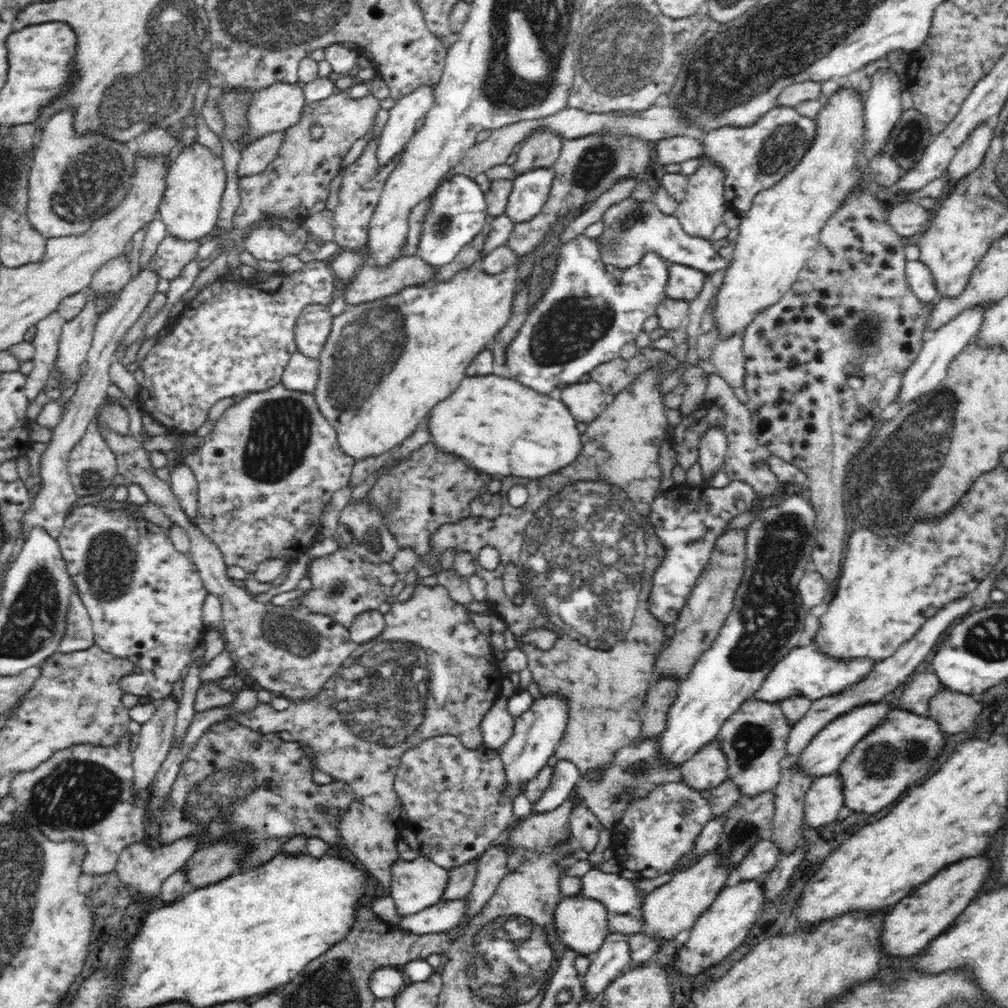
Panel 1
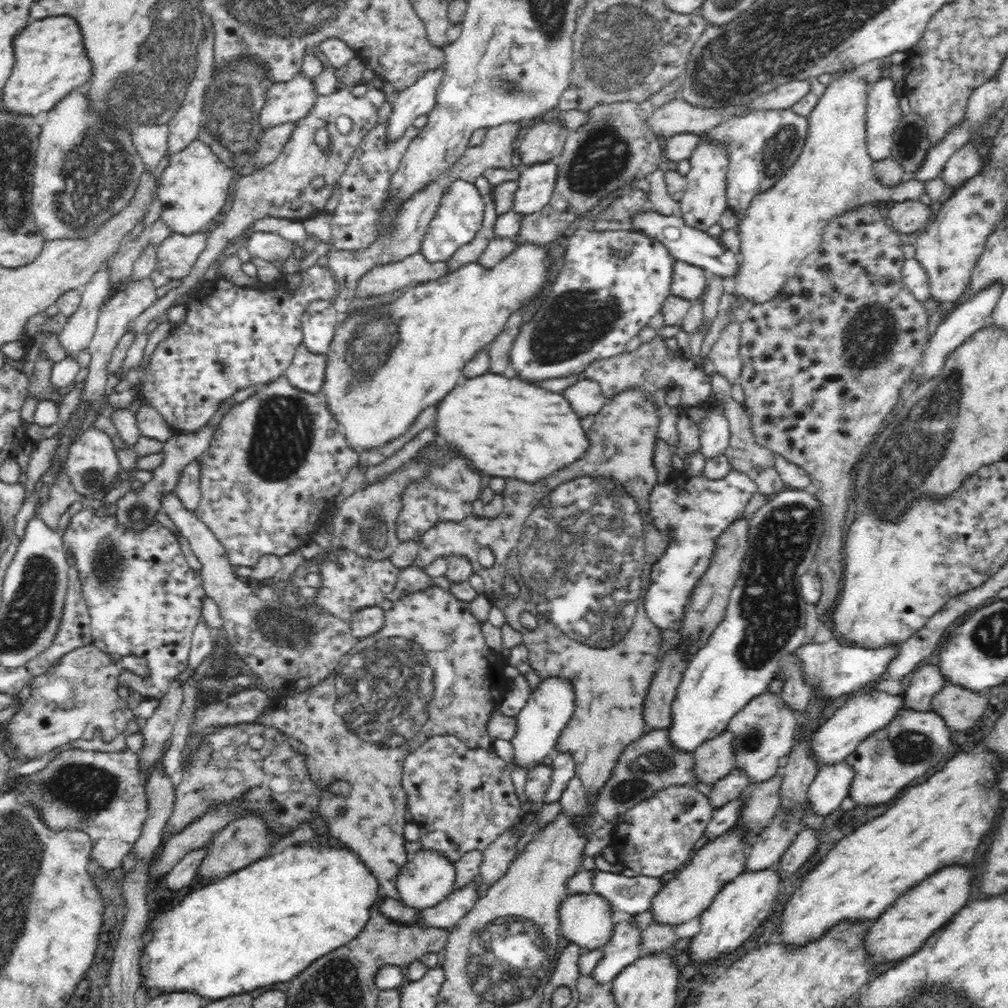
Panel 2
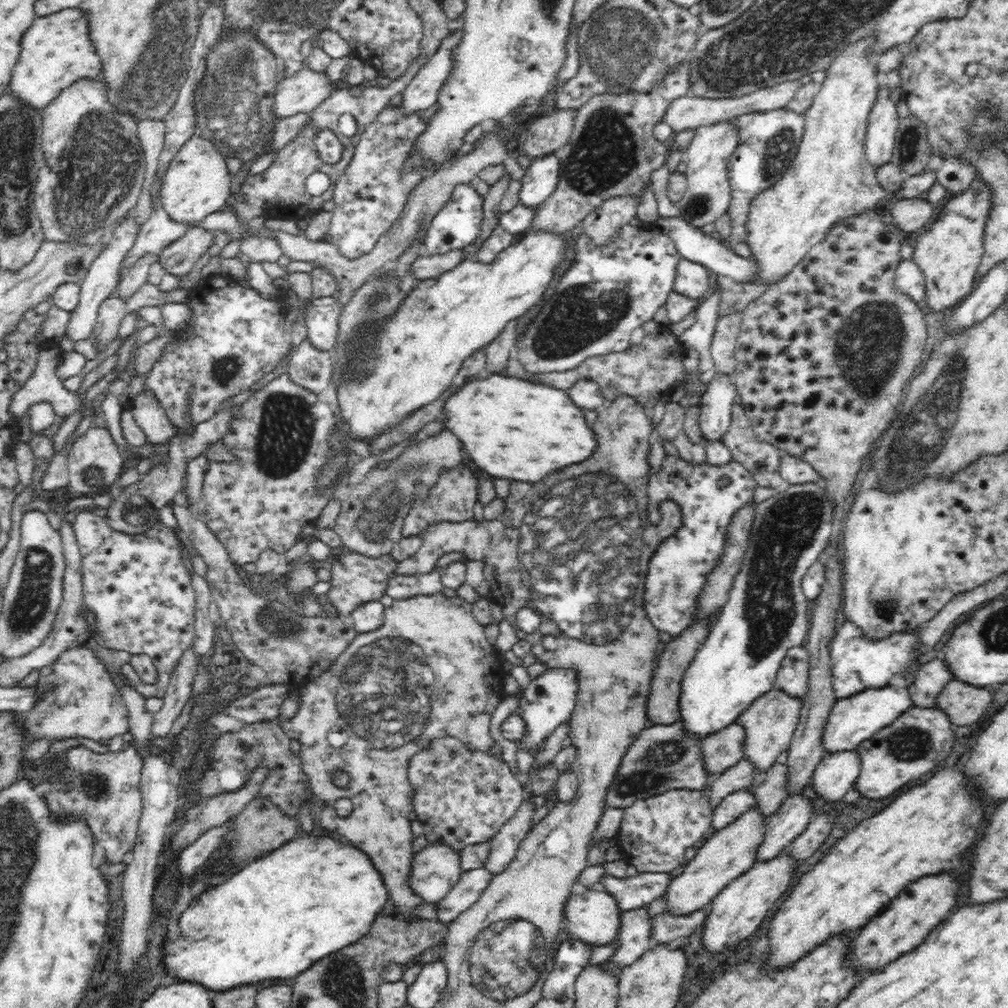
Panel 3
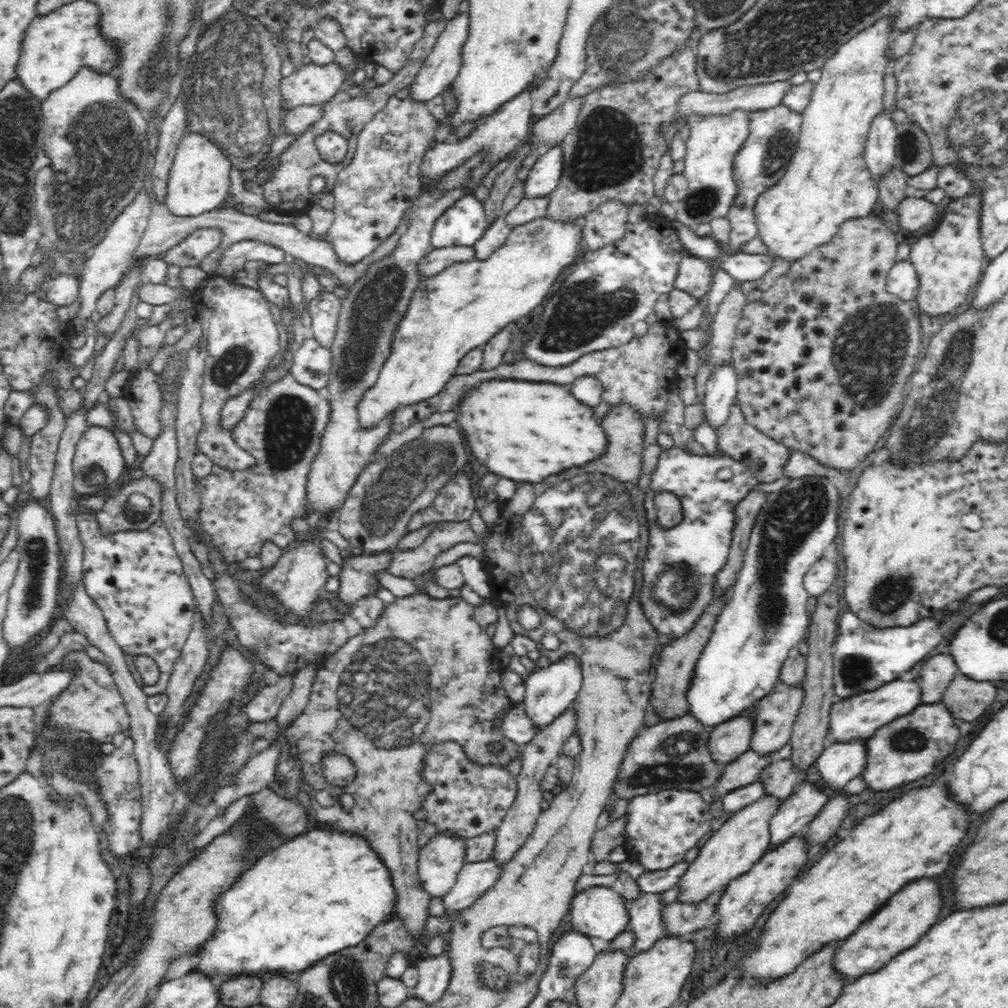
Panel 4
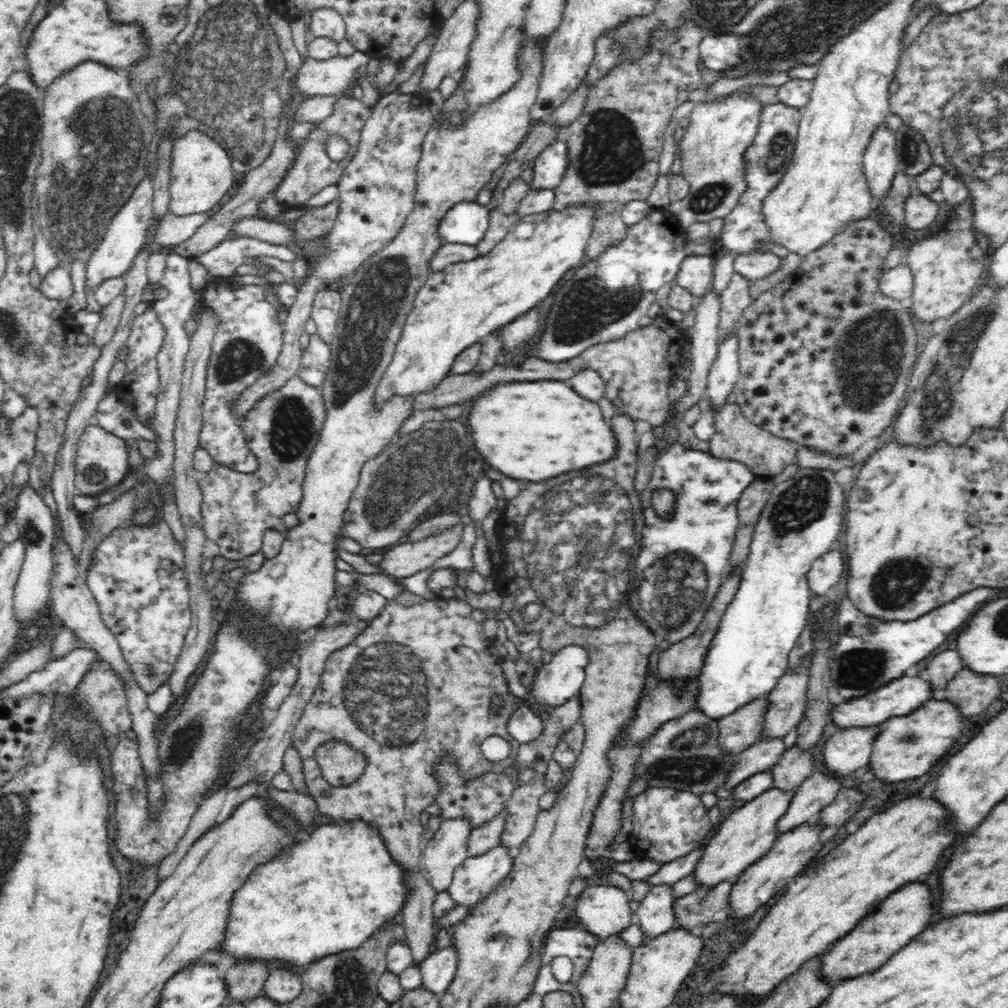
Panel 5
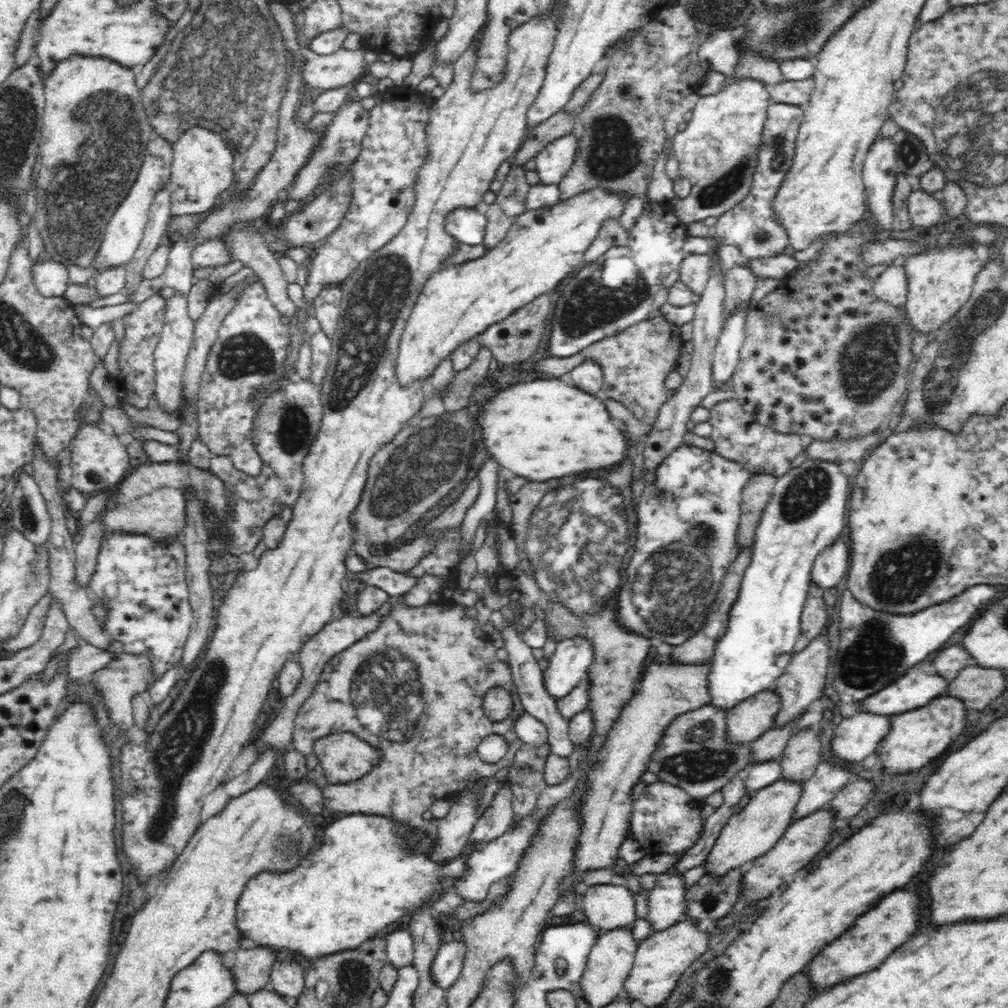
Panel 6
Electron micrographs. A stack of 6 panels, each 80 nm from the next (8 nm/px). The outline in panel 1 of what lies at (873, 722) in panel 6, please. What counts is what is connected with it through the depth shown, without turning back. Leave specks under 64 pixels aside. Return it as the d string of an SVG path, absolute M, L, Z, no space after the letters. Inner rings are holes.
M840 774L812 781L804 800L803 822L815 830L834 822L843 806L842 779Z

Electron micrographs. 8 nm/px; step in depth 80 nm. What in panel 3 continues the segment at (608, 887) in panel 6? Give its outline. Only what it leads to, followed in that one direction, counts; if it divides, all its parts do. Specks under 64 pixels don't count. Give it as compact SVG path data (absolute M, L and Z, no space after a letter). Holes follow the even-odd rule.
M588 889L565 904L566 932L590 946L610 945L621 928L617 900L605 890Z

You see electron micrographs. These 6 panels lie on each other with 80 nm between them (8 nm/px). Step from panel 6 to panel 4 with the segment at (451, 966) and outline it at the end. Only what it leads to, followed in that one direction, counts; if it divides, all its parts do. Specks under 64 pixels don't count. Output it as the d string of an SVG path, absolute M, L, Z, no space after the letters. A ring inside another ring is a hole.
M446 951L437 957L423 959L418 963L418 983L410 990L410 996L418 997L432 1006L447 991L451 978L451 966Z

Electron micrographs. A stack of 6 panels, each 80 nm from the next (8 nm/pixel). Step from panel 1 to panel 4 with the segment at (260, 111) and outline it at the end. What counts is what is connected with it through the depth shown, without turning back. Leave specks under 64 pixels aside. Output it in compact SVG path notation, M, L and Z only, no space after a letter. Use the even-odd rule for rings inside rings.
M332 62L327 65L309 63L299 65L288 78L282 80L282 110L284 113L302 105L320 105L341 91L350 68Z

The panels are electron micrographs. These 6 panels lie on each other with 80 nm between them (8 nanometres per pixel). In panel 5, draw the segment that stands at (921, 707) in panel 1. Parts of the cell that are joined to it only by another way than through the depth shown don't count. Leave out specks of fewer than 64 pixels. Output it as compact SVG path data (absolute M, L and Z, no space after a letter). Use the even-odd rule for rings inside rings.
M948 650L938 655L934 655L927 663L926 680L930 685L930 698L941 697L948 683L957 672L964 669L962 659L956 650Z

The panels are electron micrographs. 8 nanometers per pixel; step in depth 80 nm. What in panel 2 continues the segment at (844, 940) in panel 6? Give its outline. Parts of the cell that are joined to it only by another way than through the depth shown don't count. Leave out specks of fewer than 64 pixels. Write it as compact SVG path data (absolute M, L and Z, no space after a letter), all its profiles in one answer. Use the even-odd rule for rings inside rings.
M950 866L944 868L942 872L936 872L928 880L922 880L918 886L910 888L904 896L900 896L876 920L876 924L870 928L870 934L864 940L866 948L870 948L868 952L874 964L880 964L884 960L898 960L902 956L910 956L912 952L918 952L918 948L922 948L922 944L938 928L942 928L942 924L946 924L946 920L950 920L954 912L960 912L968 904L972 896L970 884L974 884L974 872L976 872L974 868Z

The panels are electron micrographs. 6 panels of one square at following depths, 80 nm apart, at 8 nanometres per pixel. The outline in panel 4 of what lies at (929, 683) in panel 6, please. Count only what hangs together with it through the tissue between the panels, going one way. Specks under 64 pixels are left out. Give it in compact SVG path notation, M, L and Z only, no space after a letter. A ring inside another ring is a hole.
M896 679L876 690L846 697L832 705L829 718L828 742L849 743L867 740L882 725L912 712L914 708L920 705L922 705L922 701L920 701L920 685L914 679L908 682Z

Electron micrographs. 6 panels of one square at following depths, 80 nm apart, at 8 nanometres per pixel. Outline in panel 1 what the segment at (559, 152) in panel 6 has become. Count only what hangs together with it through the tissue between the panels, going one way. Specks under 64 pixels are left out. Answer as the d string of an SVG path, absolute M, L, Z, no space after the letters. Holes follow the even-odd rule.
M539 168L514 178L504 214L514 224L532 220L540 214L551 191L554 175L552 168Z

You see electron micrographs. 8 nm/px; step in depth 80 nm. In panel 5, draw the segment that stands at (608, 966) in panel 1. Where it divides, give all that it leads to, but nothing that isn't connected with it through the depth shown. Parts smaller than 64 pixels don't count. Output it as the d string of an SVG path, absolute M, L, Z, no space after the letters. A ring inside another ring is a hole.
M668 885L650 887L646 896L635 905L634 916L642 930L642 944L677 927L672 913L672 902L676 898L672 897L670 888Z

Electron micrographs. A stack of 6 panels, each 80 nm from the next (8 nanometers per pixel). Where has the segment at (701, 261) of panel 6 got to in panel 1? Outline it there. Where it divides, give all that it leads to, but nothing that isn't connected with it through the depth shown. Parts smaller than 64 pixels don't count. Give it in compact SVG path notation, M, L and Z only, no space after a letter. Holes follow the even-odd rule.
M668 263L666 269L668 269L665 289L667 298L690 301L699 296L707 273L676 263Z

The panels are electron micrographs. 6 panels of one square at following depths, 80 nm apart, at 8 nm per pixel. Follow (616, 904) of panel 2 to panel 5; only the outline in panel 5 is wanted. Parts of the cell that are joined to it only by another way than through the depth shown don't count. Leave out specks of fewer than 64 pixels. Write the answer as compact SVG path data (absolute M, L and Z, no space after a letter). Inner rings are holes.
M703 847L694 849L687 855L670 861L669 863L664 863L656 873L650 875L644 879L644 881L646 881L650 887L657 887L658 885L672 886L675 882L686 878L686 876L694 872L694 866L696 866L696 862L700 860L702 850Z

